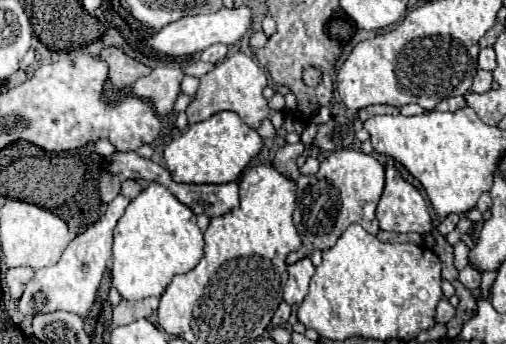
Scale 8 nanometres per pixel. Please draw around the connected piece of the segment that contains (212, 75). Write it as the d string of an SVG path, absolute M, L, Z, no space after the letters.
M232 54L232 56L224 58L212 72L208 72L200 78L198 92L194 94L194 98L190 100L190 104L186 108L188 120L190 120L190 124L196 124L196 122L202 122L202 120L208 120L216 112L232 110L250 128L258 128L260 122L264 118L268 118L268 112L270 112L268 102L262 96L262 90L266 88L266 84L268 84L268 78L266 78L264 70L254 62L252 56Z

